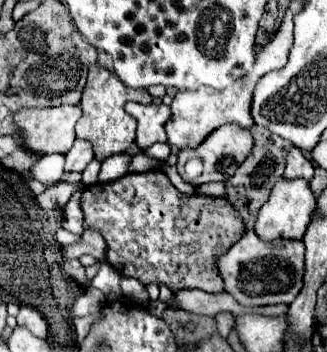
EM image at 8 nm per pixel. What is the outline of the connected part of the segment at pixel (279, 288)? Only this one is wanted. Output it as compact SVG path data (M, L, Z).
M254 229L232 245L232 249L218 261L226 291L242 305L276 305L292 303L304 285L304 243L292 239L262 241Z

